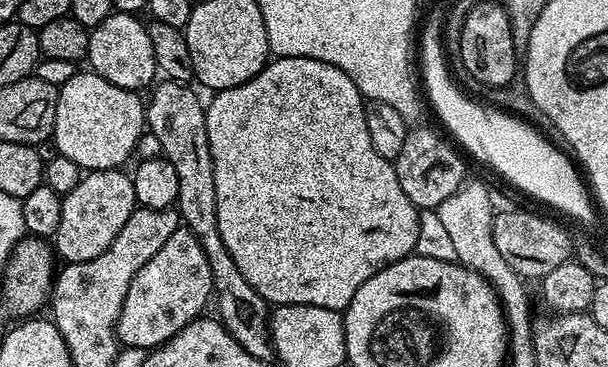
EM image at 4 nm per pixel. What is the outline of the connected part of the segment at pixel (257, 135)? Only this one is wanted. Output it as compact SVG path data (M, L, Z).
M276 57L269 61L250 81L246 81L234 89L215 92L211 98L212 100L207 100L206 103L206 137L210 137L210 157L214 161L214 193L218 197L218 233L222 233L222 241L225 243L226 249L230 249L230 257L234 257L234 265L238 265L242 277L246 277L246 281L250 281L250 285L254 285L256 292L268 304L318 305L322 309L334 309L335 311L343 312L344 308L350 305L354 293L358 293L358 289L362 289L362 285L366 285L366 281L370 281L370 277L374 277L374 273L386 269L386 265L394 265L394 261L405 259L407 255L413 254L417 250L416 242L420 239L421 212L410 201L410 197L406 197L405 191L402 190L402 185L398 185L398 173L393 160L382 157L374 149L366 123L366 100L361 95L360 90L354 85L354 81L350 81L350 77L346 77L346 73L342 73L342 69L338 69L326 61L314 61L310 57Z

